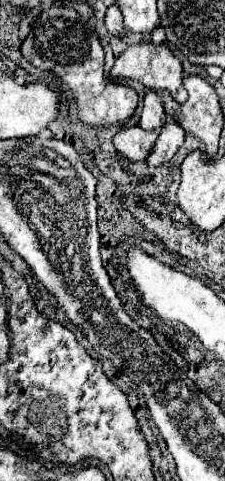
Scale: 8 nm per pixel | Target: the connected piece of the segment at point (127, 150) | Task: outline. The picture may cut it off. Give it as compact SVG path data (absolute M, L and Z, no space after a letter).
M123 127L115 139L115 149L129 161L145 161L157 141L159 131L143 131L141 127Z

